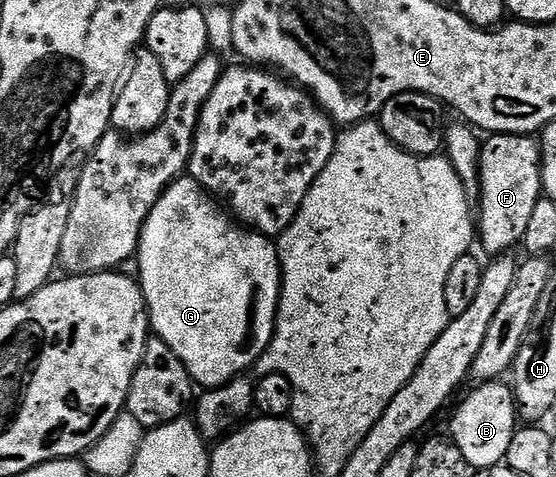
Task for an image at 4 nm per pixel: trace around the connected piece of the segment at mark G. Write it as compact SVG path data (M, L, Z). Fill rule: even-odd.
M183 174L164 190L160 202L152 206L152 214L148 214L148 222L144 222L142 237L138 243L138 255L140 262L140 274L137 279L142 285L142 293L146 299L146 310L150 314L150 327L153 335L157 339L163 340L168 346L172 346L172 354L186 363L186 368L190 371L190 376L194 379L195 385L209 390L219 388L230 380L237 380L251 367L257 365L270 348L270 343L274 337L274 322L278 318L278 297L282 295L282 265L278 259L278 246L271 237L263 236L260 232L255 232L241 223L235 222L219 205L213 196L206 189L201 188L189 174Z

